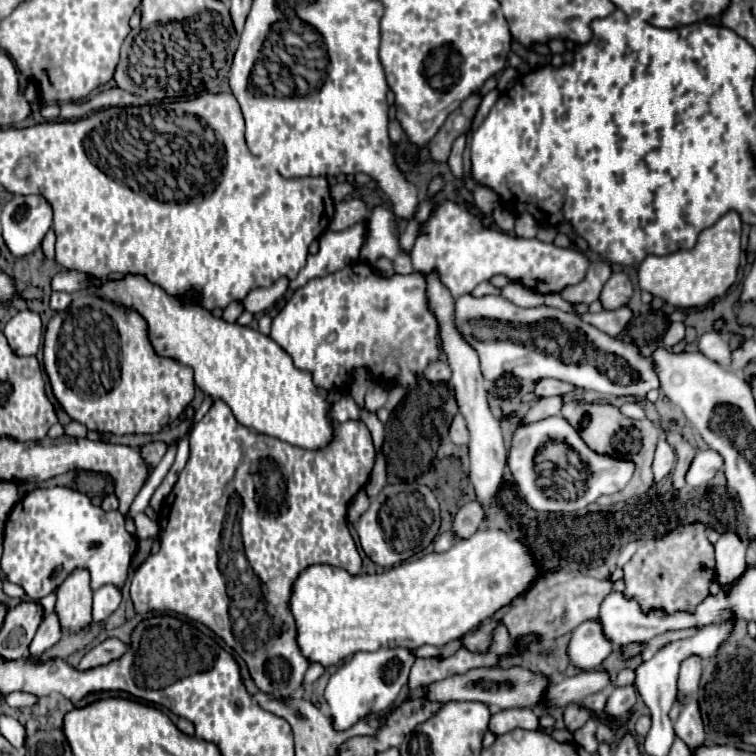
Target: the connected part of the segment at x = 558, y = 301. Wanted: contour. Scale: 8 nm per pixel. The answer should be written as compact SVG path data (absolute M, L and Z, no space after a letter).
M548 294L546 296L546 304L552 306L552 308L560 308L560 310L566 310L566 312L574 312L572 306L560 294Z

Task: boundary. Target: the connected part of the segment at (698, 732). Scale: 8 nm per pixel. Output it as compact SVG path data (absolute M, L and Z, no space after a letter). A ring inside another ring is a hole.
M690 696L684 704L678 720L674 722L674 732L680 736L688 746L700 746L702 738L706 736L702 726L702 714L698 710L698 698Z

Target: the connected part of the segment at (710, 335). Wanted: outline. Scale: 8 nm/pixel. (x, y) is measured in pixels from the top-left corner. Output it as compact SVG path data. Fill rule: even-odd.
M706 332L698 338L698 350L706 354L706 358L718 362L722 368L730 366L730 346L728 342L716 334L716 332Z

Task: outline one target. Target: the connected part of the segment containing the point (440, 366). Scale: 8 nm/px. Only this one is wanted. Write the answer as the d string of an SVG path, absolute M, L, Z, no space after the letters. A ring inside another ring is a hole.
M438 360L438 362L434 362L434 364L430 364L430 366L426 368L424 376L426 376L426 380L430 380L430 382L448 382L448 380L450 380L450 366L448 366L446 362Z

